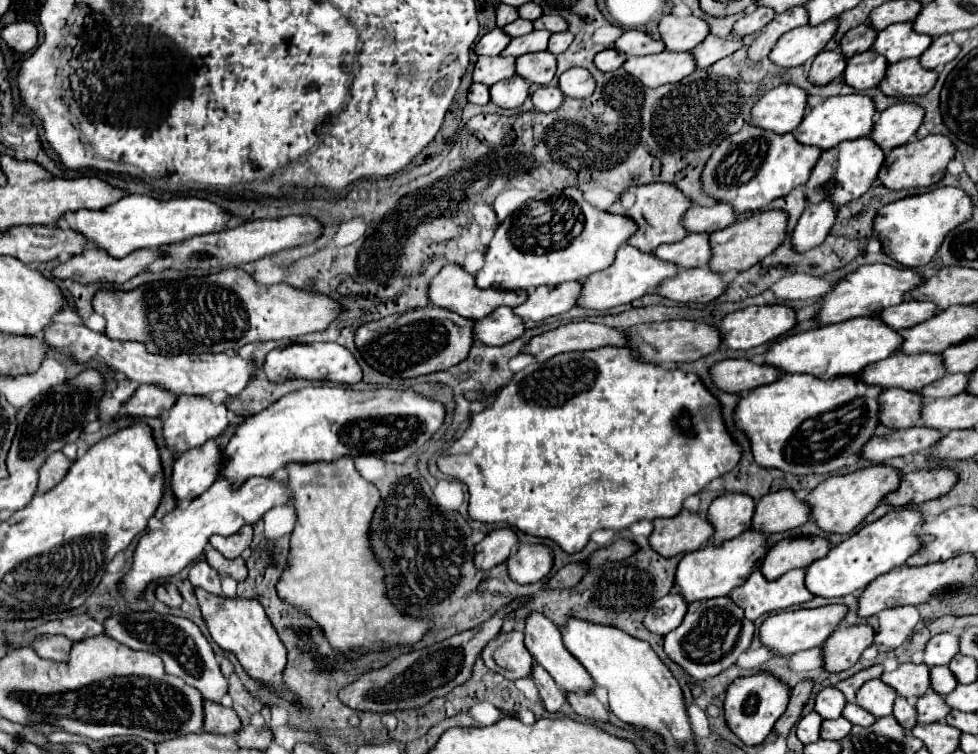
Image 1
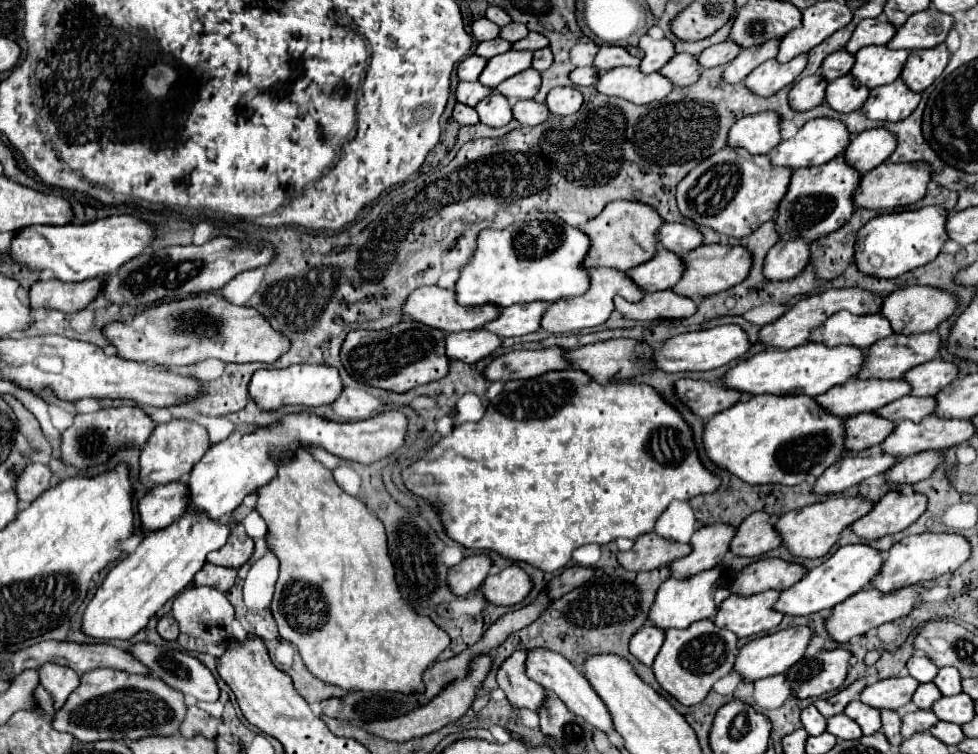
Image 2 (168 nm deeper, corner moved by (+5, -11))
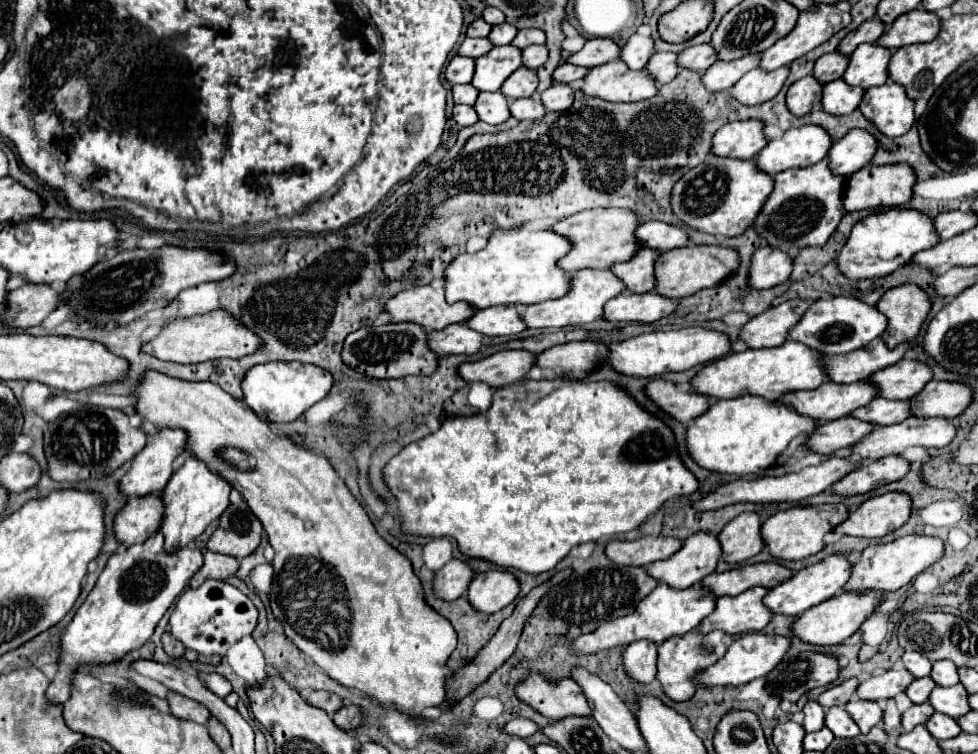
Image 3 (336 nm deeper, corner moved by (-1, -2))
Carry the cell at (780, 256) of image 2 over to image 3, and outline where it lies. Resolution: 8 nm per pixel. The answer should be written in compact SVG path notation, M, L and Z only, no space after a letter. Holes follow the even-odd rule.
M759 248L751 256L749 266L749 286L755 290L773 288L789 280L793 270L793 260L779 248Z

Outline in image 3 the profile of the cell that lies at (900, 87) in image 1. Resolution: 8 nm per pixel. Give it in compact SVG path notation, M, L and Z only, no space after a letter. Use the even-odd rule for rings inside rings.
M885 82L883 86L869 88L859 104L863 116L873 122L879 132L887 138L897 138L909 132L915 122L913 100L907 98L905 88L895 82Z

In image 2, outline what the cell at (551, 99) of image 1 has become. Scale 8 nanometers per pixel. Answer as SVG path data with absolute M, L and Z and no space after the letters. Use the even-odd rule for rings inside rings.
M533 99L529 101L517 101L513 105L513 117L521 125L539 125L549 119L549 109L545 103L537 103Z

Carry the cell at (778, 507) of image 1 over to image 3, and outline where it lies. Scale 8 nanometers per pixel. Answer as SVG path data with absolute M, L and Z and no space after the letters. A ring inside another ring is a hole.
M745 512L725 524L725 528L717 536L723 552L721 560L727 564L741 564L759 554L765 548L759 528L761 520L755 512Z

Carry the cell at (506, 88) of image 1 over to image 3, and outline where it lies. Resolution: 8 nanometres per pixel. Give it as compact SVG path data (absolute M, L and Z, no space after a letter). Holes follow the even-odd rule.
M481 92L473 108L479 120L487 124L503 124L511 116L507 98L501 92Z

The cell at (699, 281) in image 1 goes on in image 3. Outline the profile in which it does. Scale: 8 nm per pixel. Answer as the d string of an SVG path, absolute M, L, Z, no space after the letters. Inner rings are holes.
M657 292L645 294L619 294L603 308L603 320L609 322L657 322L677 308L675 300L659 296Z

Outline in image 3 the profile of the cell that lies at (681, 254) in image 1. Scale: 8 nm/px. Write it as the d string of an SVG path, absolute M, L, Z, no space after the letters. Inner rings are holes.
M641 248L641 252L637 252L637 256L633 256L633 260L621 262L621 264L613 264L611 272L617 274L617 278L625 284L625 288L633 294L645 294L651 292L655 288L655 260L657 260L657 252L649 250L649 248Z

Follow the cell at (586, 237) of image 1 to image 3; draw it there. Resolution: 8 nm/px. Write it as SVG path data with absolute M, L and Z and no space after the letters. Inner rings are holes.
M497 230L489 244L475 254L461 254L445 268L445 300L469 302L473 308L499 304L537 304L565 296L569 276L557 266L557 260L569 252L567 238L551 230Z

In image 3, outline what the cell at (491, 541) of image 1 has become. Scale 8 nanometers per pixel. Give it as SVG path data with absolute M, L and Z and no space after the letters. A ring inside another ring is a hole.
M449 560L433 578L433 594L441 600L457 600L467 592L467 586L473 578L471 568L463 560Z

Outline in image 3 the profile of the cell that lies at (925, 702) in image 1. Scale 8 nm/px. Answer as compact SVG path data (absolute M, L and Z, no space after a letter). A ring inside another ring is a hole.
M925 702L925 704L913 704L909 710L905 710L905 712L901 714L903 730L909 732L909 730L913 730L915 726L925 724L933 712L935 712L935 710L933 710L933 706L929 706L929 702Z

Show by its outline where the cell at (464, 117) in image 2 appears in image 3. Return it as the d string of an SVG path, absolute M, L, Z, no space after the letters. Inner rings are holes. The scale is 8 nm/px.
M457 104L457 106L453 108L453 120L455 120L459 126L473 126L479 118L477 118L473 106Z

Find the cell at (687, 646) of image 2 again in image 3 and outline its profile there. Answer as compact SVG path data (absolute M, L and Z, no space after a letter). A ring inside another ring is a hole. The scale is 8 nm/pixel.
M693 630L693 632L687 632L683 638L671 638L665 644L659 646L657 680L661 682L663 692L671 700L683 702L683 700L689 700L695 694L697 688L695 688L695 682L693 682L693 674L709 668L711 664L715 664L727 652L723 638L725 638L723 632L711 632L707 636L701 636L699 630Z

